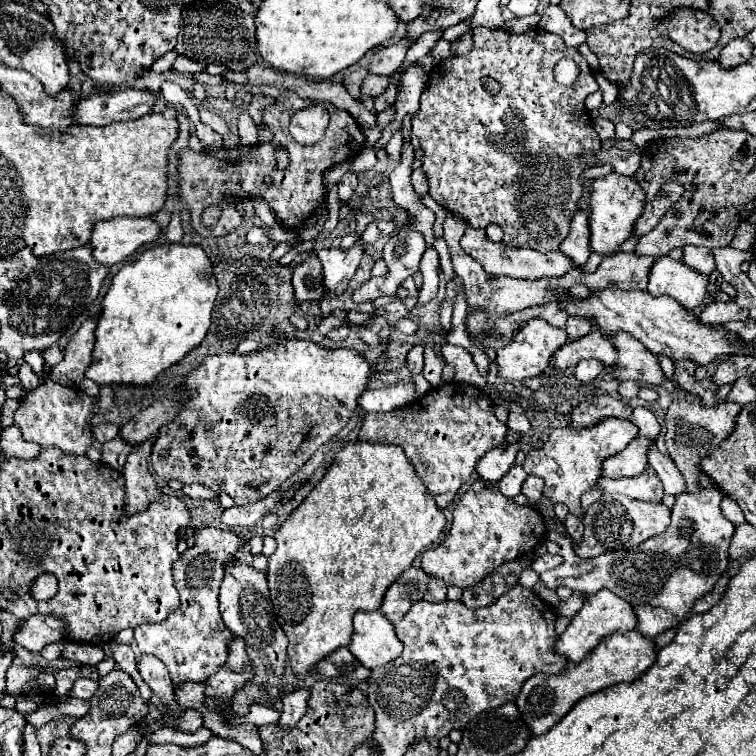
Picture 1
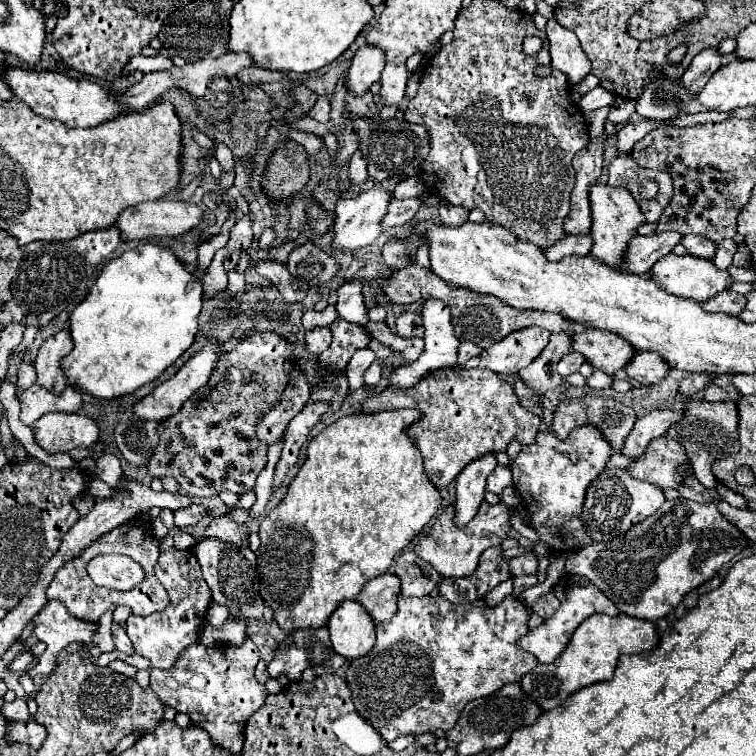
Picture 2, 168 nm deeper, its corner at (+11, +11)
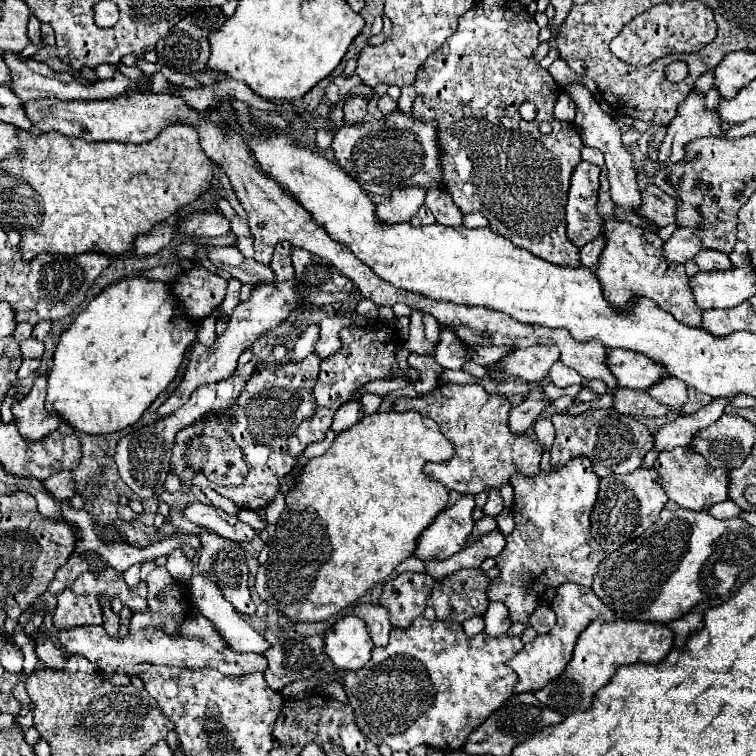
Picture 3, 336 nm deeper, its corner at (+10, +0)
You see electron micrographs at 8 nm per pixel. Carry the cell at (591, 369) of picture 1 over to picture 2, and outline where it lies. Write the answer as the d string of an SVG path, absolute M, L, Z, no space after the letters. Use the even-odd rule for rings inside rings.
M569 351L565 357L561 357L561 361L557 365L557 371L559 371L561 377L567 377L571 373L577 373L583 363L585 363L585 357L581 357L581 353Z

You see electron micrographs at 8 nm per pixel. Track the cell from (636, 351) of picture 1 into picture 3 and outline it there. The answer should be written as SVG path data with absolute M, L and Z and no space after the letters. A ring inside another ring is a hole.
M664 376L660 382L656 382L654 386L650 386L646 392L654 400L658 400L658 402L670 406L670 408L674 408L674 412L680 412L682 406L684 406L684 402L688 400L686 390L688 390L688 386L682 380L678 380L674 376Z

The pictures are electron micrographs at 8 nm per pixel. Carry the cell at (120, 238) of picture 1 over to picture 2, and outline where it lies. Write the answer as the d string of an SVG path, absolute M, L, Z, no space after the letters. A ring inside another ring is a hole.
M159 199L159 201L139 203L133 209L125 209L115 225L121 231L121 237L129 241L129 239L151 239L151 237L177 237L197 227L201 219L203 219L203 211L197 205L173 201L173 199Z

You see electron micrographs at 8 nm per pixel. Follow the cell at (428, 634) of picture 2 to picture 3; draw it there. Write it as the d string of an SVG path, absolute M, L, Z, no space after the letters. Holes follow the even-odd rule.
M418 616L408 628L392 628L388 646L372 650L370 662L360 668L346 672L344 690L348 704L354 708L356 724L362 734L376 746L388 744L392 750L410 752L420 744L428 744L436 750L458 750L466 736L498 710L512 694L518 684L518 674L506 666L506 662L520 652L524 642L520 636L486 636L486 632L468 636L458 622L426 620Z

